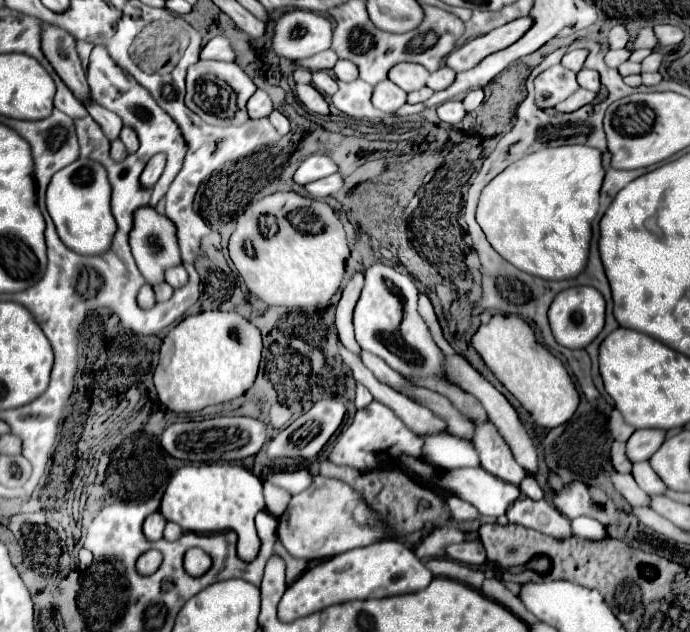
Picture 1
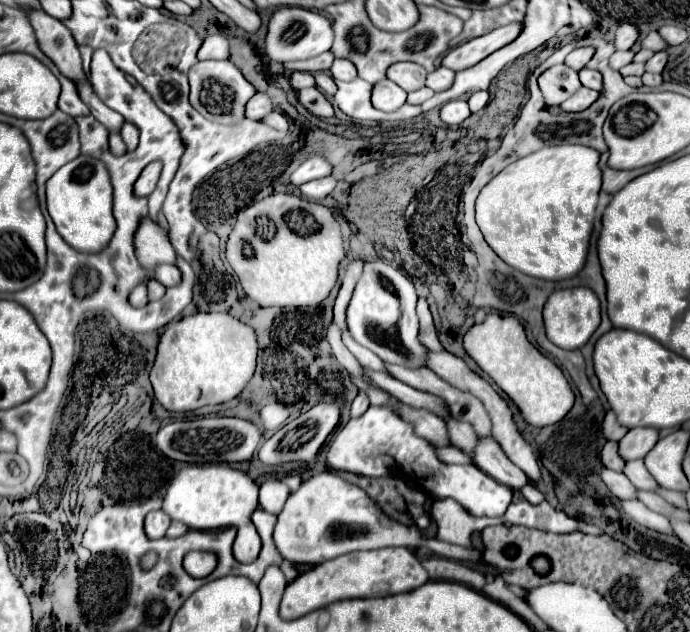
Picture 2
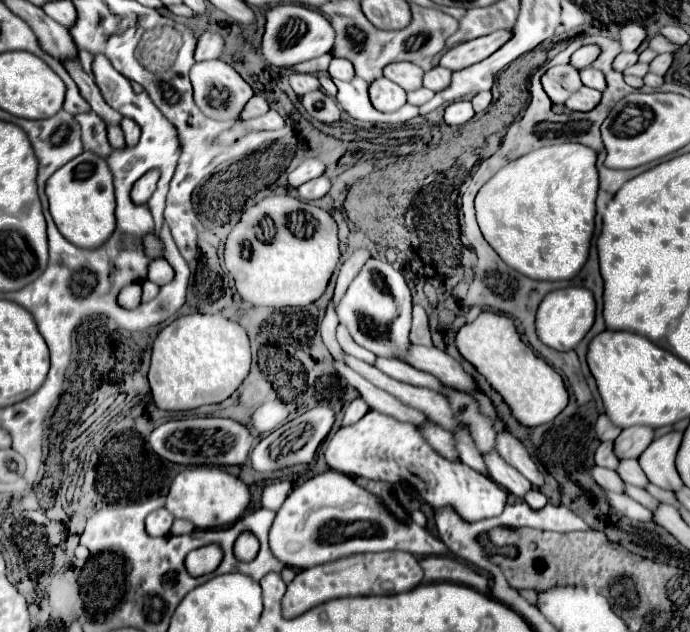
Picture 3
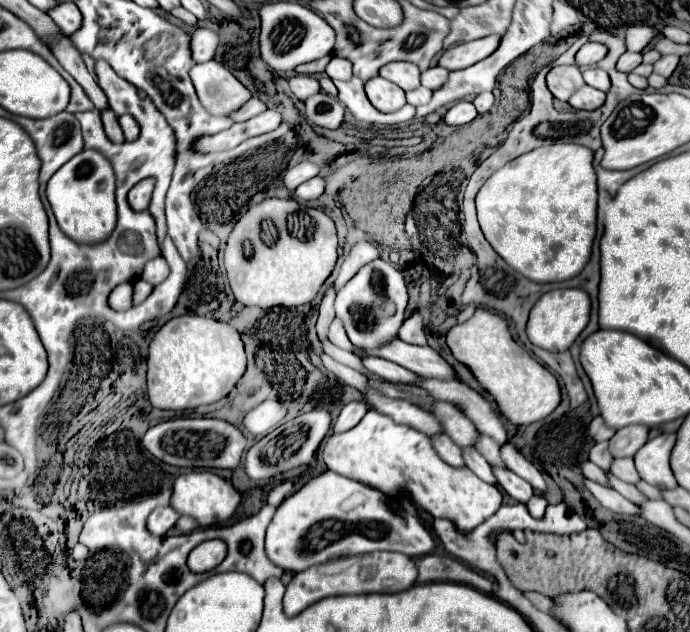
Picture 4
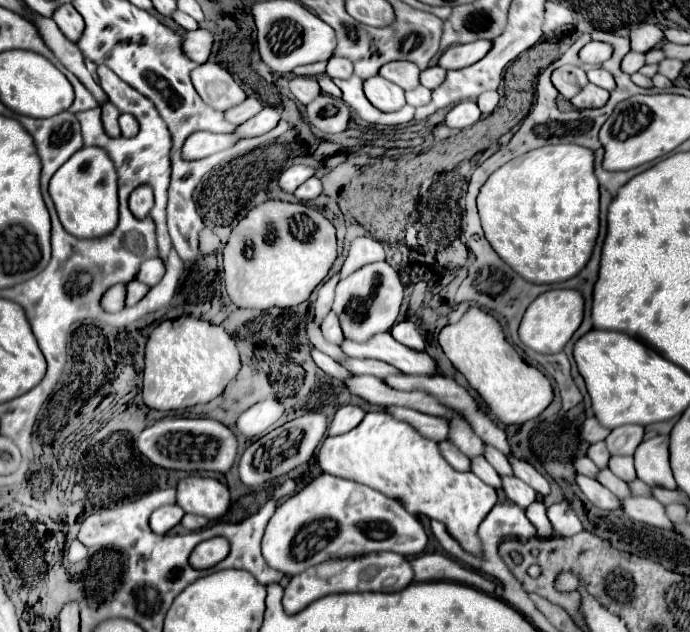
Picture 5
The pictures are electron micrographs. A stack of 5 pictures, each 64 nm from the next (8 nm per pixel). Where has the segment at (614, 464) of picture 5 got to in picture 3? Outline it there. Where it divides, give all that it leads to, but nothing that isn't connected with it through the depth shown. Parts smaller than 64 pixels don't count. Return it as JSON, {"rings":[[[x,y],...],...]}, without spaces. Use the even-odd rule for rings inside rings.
{"rings":[[[620,460],[618,474],[622,476],[622,480],[624,480],[626,484],[632,484],[632,486],[646,488],[646,486],[650,484],[650,482],[648,482],[648,476],[644,476],[638,460]]]}

